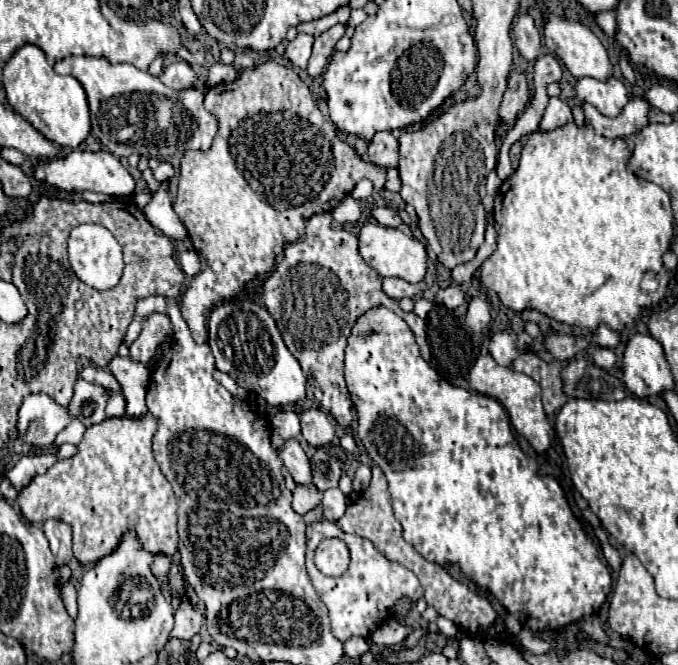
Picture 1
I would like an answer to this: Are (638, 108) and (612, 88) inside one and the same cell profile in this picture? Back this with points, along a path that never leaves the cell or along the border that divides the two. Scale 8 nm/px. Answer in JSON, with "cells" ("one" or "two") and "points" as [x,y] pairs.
{"cells":"two","points":[[580,103],[591,104],[604,116],[616,117],[622,113],[624,106],[632,98]]}

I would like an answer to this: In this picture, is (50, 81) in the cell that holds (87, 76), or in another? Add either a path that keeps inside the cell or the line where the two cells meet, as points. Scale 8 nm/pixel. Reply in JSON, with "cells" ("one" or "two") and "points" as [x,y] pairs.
{"cells":"two","points":[[69,75],[74,76],[86,91],[93,130]]}

